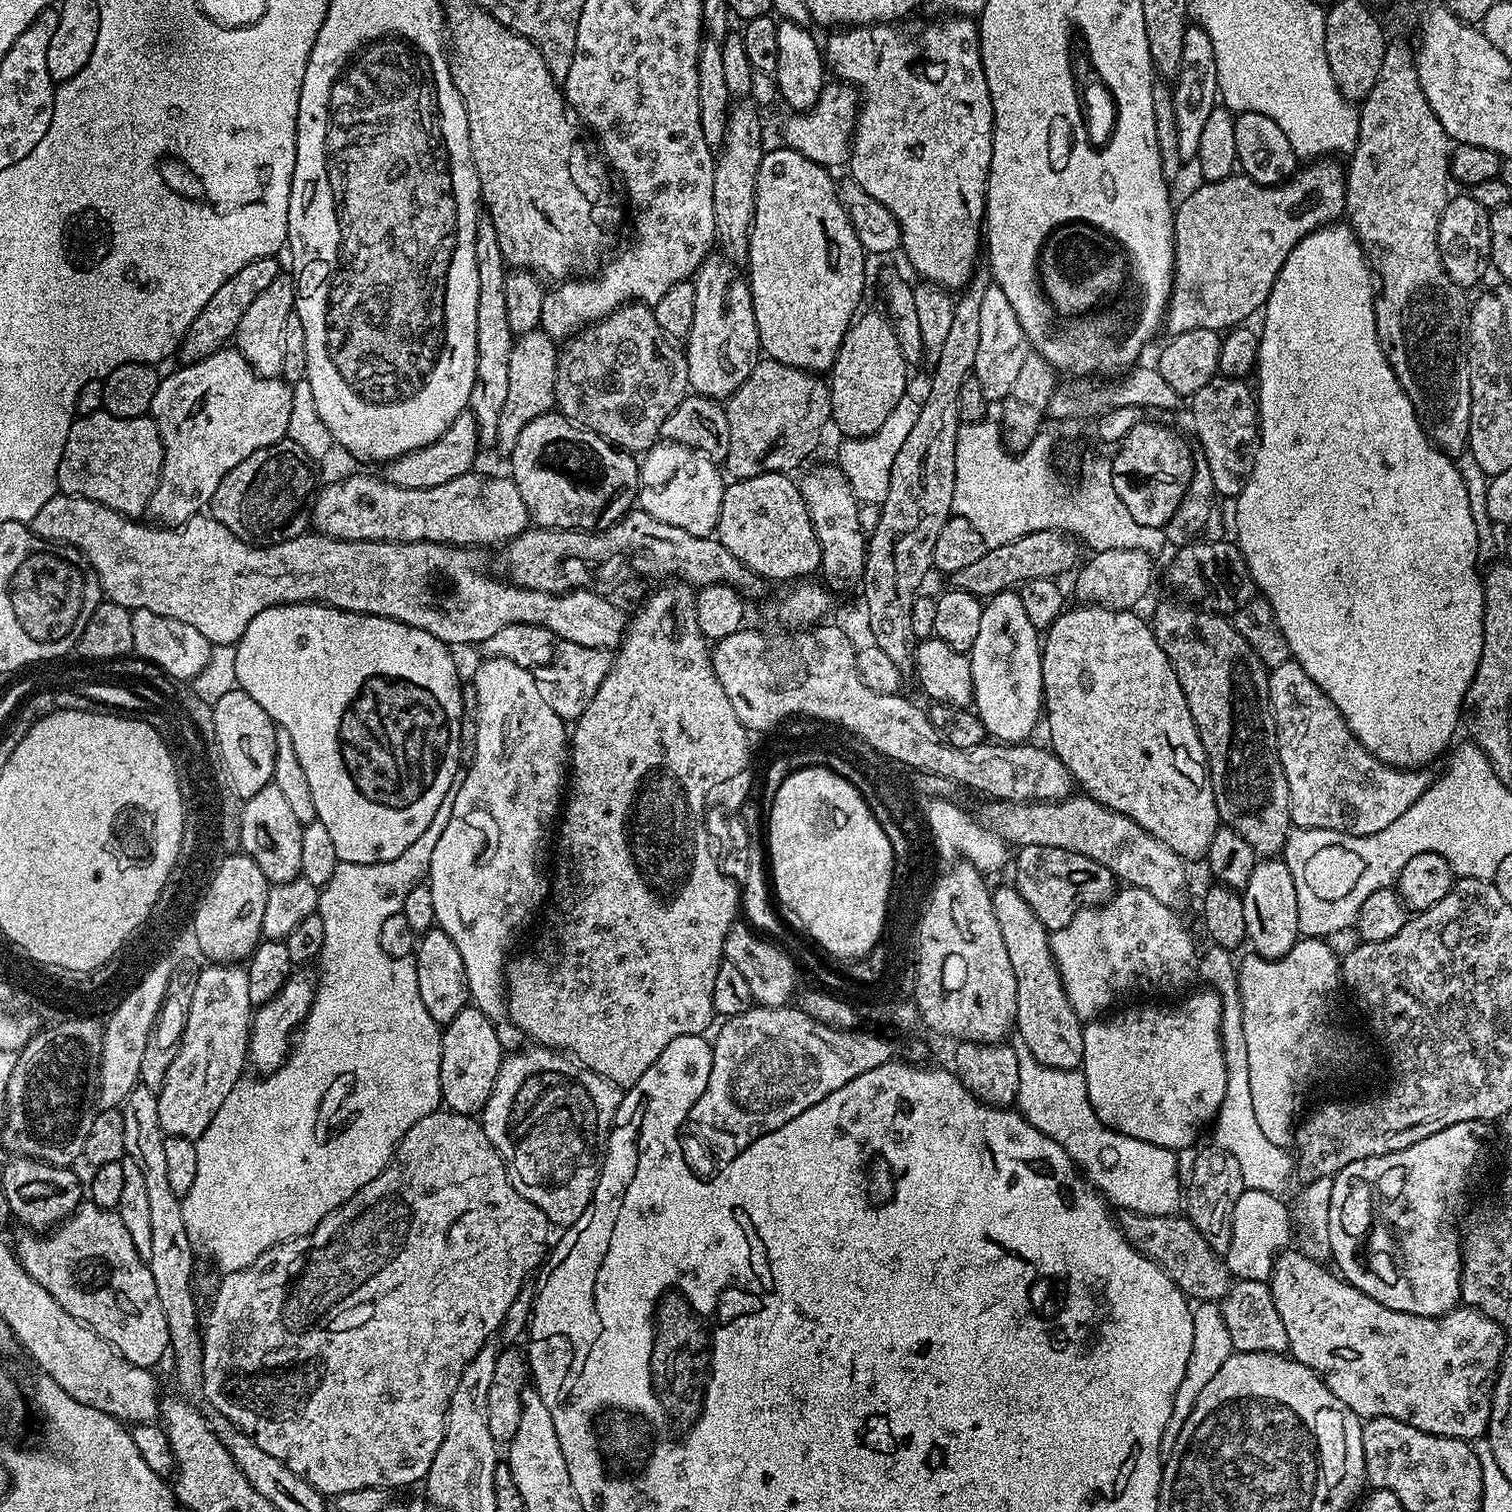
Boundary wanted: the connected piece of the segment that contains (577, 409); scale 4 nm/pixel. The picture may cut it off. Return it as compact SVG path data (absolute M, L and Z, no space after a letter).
M629 302L577 332L556 358L556 408L559 415L629 453L643 454L661 439L660 427L689 395L688 357L664 335L647 304Z

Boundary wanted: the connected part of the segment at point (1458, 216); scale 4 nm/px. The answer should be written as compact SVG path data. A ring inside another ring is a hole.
M1471 194L1453 195L1449 199L1436 233L1442 266L1448 277L1460 285L1461 289L1469 290L1468 288L1474 287L1487 272L1490 272L1490 212Z

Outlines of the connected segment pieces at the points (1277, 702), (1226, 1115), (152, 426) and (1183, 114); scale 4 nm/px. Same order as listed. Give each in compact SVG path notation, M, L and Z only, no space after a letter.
M1290 658L1269 671L1268 704L1276 723L1276 749L1290 790L1290 814L1295 827L1338 830L1355 836L1378 834L1378 830L1386 830L1394 818L1402 818L1402 814L1427 790L1430 783L1430 776L1424 773L1427 771L1396 768L1370 755L1350 730L1346 718L1342 718L1338 706L1326 698L1324 691L1295 660Z
M1231 1095L1224 1096L1220 1108L1216 1111L1215 1147L1226 1150L1234 1154L1234 1158L1238 1158L1238 1170L1242 1170L1242 1182L1245 1188L1283 1193L1283 1188L1287 1186L1288 1179L1292 1176L1292 1168L1294 1172L1293 1157L1291 1155L1288 1157L1289 1153L1285 1149L1274 1146L1274 1142L1270 1142L1266 1134L1262 1134L1262 1129L1258 1126L1258 1118L1254 1113L1251 1111L1247 1115L1244 1113L1244 1120L1243 1114L1238 1109L1232 1108L1232 1099Z
M103 410L73 419L70 434L66 438L66 446L62 450L62 458L58 466L56 483L59 491L66 496L81 496L87 500L98 502L110 510L120 512L129 518L140 518L148 512L148 503L158 490L164 447L158 434L158 426L152 421L151 415L135 416L134 418L118 418Z
M1189 26L1186 30L1186 38L1182 42L1182 66L1174 78L1172 101L1174 122L1178 130L1178 154L1181 161L1195 161L1206 118L1210 118L1210 110L1218 107L1214 45L1210 42L1210 34L1206 34L1206 30L1199 26Z

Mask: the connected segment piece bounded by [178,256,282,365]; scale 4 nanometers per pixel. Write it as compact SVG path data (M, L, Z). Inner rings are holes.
M267 256L250 262L250 266L242 266L242 270L238 270L238 274L226 281L218 294L214 294L214 298L202 306L202 314L194 318L184 339L180 341L178 357L180 356L181 365L197 364L199 360L210 358L235 337L238 322L242 322L242 314L246 314L247 308L254 303L254 298L258 298L258 294L262 294L262 290L266 290L270 282L282 274L278 261L276 256Z

